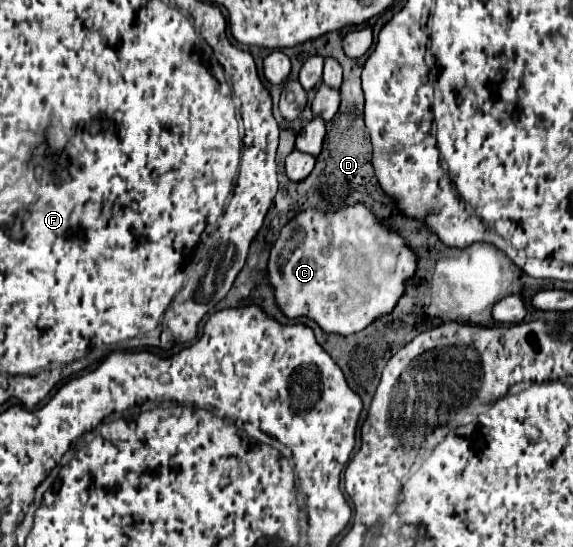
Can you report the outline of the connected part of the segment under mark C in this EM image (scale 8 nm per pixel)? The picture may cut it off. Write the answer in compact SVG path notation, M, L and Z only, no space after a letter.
M364 205L334 213L306 209L288 223L268 261L276 303L286 317L310 317L322 331L350 335L394 309L404 281L416 271L416 255L404 239L388 231Z

